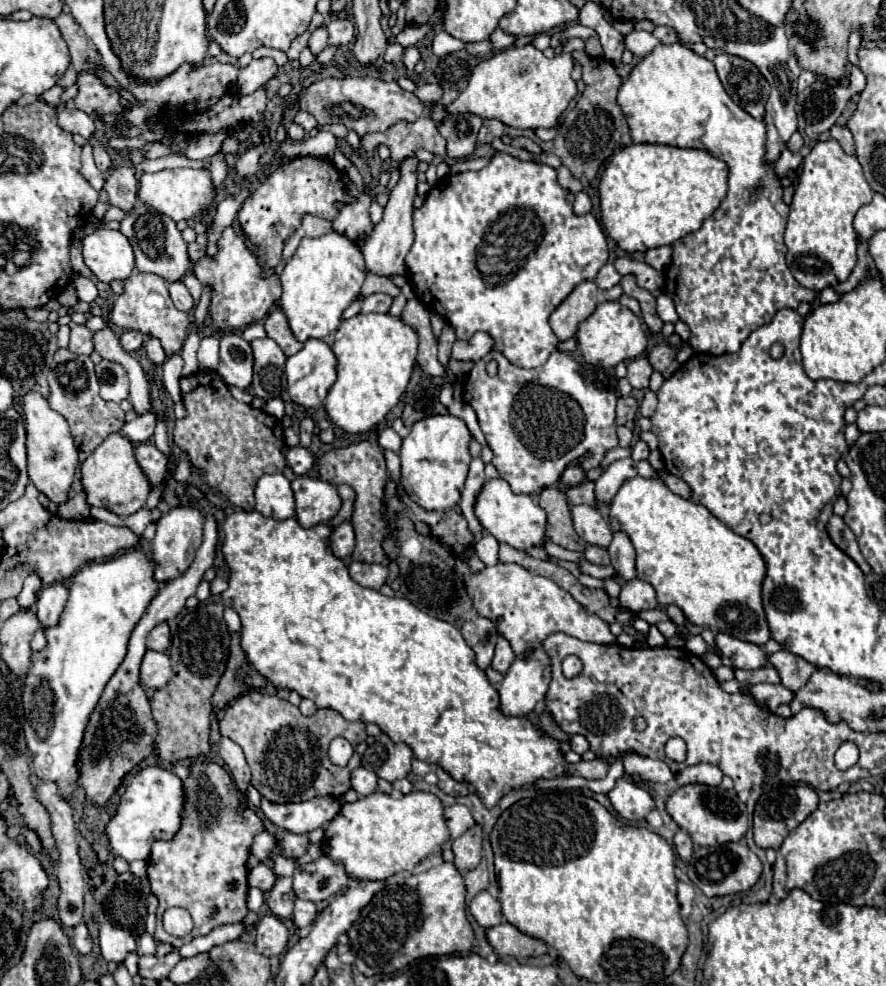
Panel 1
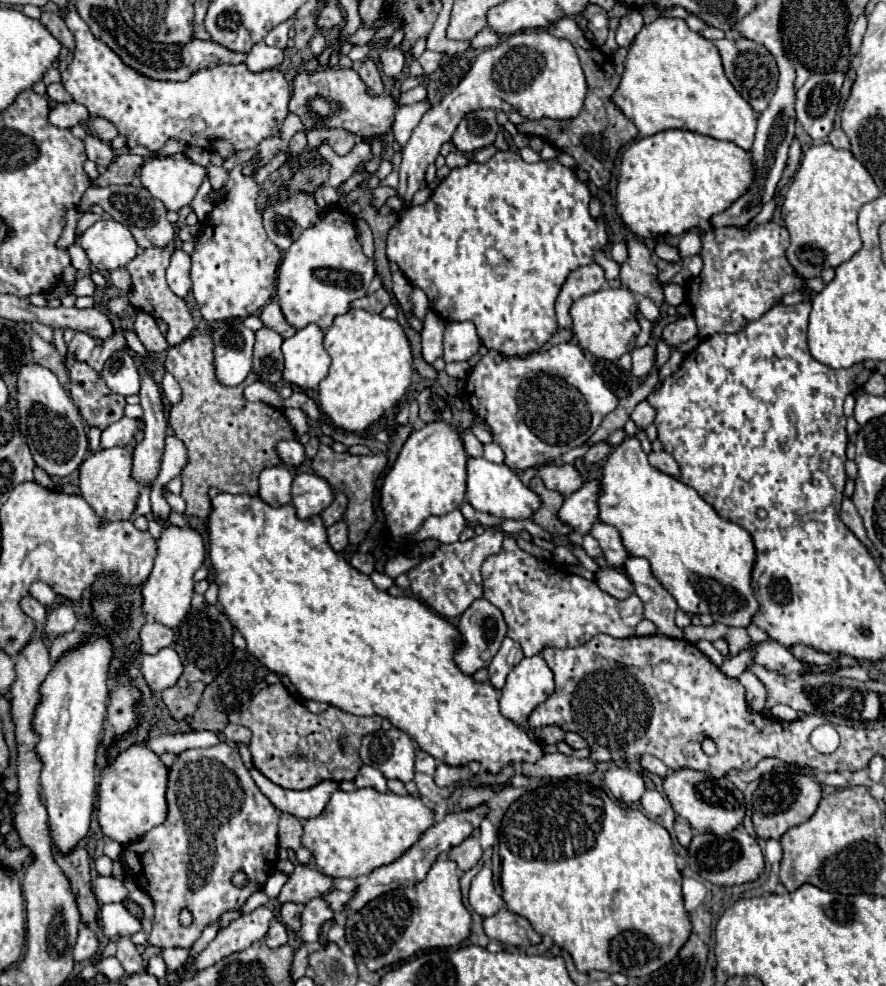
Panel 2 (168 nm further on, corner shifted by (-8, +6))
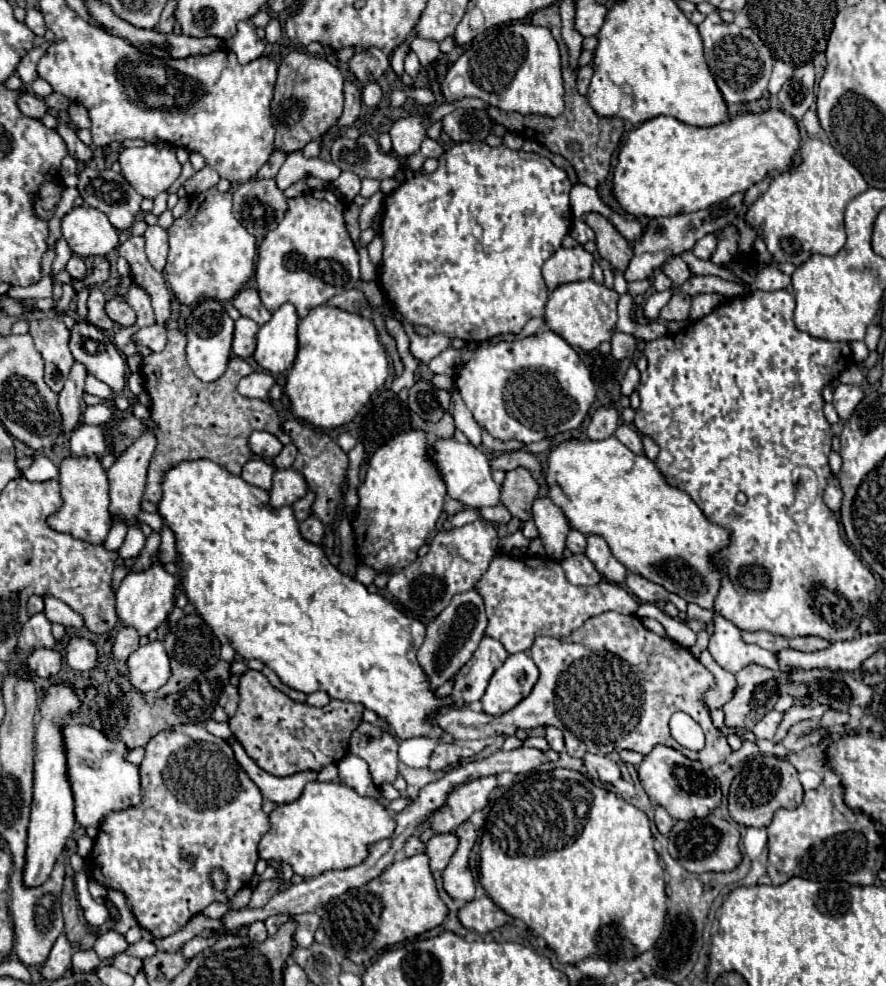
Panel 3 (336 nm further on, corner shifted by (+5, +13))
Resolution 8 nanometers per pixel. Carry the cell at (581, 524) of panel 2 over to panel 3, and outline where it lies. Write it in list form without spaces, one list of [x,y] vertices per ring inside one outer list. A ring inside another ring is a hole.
[[[540,497],[534,501],[532,513],[534,513],[534,523],[540,531],[540,541],[544,543],[544,549],[546,549],[546,555],[552,557],[554,561],[562,561],[566,535],[570,531],[570,523],[564,511],[550,497]]]

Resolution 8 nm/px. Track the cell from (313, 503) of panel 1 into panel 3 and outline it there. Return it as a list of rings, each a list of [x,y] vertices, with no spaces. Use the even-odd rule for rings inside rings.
[[[276,469],[270,489],[270,505],[274,509],[284,505],[294,505],[308,491],[306,479],[294,469]]]

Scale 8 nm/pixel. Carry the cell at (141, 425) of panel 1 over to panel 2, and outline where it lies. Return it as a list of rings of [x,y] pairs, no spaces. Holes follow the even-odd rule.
[[[123,418],[115,424],[109,424],[101,432],[101,444],[99,448],[113,448],[113,446],[127,446],[133,442],[133,434],[141,430],[143,426],[135,418]]]

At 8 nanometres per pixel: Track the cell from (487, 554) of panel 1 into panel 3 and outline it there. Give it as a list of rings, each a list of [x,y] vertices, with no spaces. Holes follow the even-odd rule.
[[[476,519],[460,529],[438,531],[424,557],[418,557],[414,563],[396,573],[390,573],[388,591],[416,617],[430,621],[450,603],[456,593],[474,587],[474,581],[478,581],[478,577],[488,569],[494,553],[496,527],[484,519]]]

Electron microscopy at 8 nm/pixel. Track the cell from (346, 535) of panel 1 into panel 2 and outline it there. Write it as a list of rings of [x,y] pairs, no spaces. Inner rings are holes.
[[[343,520],[327,528],[327,540],[335,552],[341,552],[347,546],[347,524]]]

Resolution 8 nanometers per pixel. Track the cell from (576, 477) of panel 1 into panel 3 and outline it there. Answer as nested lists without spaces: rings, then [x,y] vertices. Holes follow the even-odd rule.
[[[600,407],[594,415],[592,415],[592,421],[588,425],[588,439],[590,441],[602,441],[602,439],[608,439],[610,435],[614,435],[616,427],[618,427],[618,421],[620,421],[620,415],[616,411],[616,407],[610,407],[610,409],[604,409]]]

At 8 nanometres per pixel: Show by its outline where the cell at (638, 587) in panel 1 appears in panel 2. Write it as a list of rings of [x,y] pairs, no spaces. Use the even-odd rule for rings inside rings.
[[[603,566],[595,572],[595,584],[603,592],[607,592],[615,598],[621,598],[621,600],[633,594],[631,580],[621,570],[613,570],[613,568],[607,568],[607,566]]]

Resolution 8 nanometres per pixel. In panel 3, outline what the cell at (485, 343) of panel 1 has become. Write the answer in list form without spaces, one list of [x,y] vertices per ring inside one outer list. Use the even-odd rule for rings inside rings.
[[[404,323],[404,327],[406,327],[406,331],[412,339],[410,351],[422,363],[428,363],[430,359],[434,359],[436,355],[440,355],[444,349],[448,349],[452,345],[452,339],[446,333],[434,333],[430,337],[420,337],[420,335],[414,333],[414,329],[408,323]]]

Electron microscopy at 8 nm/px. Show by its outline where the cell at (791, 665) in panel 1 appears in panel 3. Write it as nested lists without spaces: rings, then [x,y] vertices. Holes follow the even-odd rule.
[[[794,637],[788,641],[788,645],[798,651],[820,651],[820,649],[826,649],[830,643],[820,637]]]

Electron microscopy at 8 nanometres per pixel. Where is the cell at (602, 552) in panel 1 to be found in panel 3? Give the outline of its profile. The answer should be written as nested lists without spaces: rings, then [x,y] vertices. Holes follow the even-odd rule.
[[[572,529],[572,531],[568,533],[566,547],[568,547],[572,553],[584,553],[584,549],[586,549],[586,535],[580,533],[580,531],[576,531],[576,529]]]

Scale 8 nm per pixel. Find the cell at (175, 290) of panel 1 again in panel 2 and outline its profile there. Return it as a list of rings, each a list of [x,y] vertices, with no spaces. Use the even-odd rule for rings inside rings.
[[[177,246],[171,254],[171,264],[167,268],[167,284],[177,296],[187,296],[191,290],[191,278],[189,278],[191,258]]]

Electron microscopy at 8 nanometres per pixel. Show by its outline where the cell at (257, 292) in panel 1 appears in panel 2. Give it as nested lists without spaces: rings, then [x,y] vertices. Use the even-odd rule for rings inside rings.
[[[235,166],[231,170],[225,184],[227,194],[215,204],[191,252],[191,292],[207,322],[247,318],[259,312],[275,290],[281,252],[263,230],[257,208],[259,186],[253,178],[243,176],[241,168]]]

